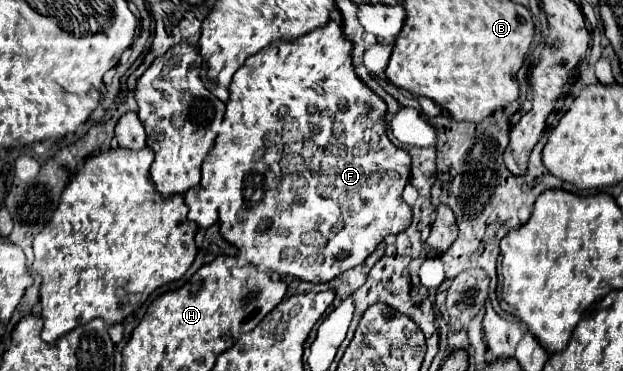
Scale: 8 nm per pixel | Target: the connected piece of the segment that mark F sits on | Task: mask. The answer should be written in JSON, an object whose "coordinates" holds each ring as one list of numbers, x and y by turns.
{"coordinates":[[329,22,323,28,317,28,309,34,305,34,299,40,293,42,279,42,263,52,257,52,251,56,233,76,229,86,229,100,227,100,227,112,221,124,221,130,217,134,217,140,213,142,211,152,205,156,201,166,201,186,213,186,219,194,219,232,221,236,233,244,241,256,245,256,245,262,255,266,259,272,265,274,279,274,279,276,293,276,305,282,327,282,337,278,339,274,347,272,349,268,359,266,375,248,379,242,385,240,389,234,399,234,411,224,411,206,405,204,401,198,401,192,405,184,409,182,409,168,411,158,405,150,397,148,387,138,385,128,385,114,387,106,385,102,373,94,357,76,351,64,351,44,347,44,341,24]]}

